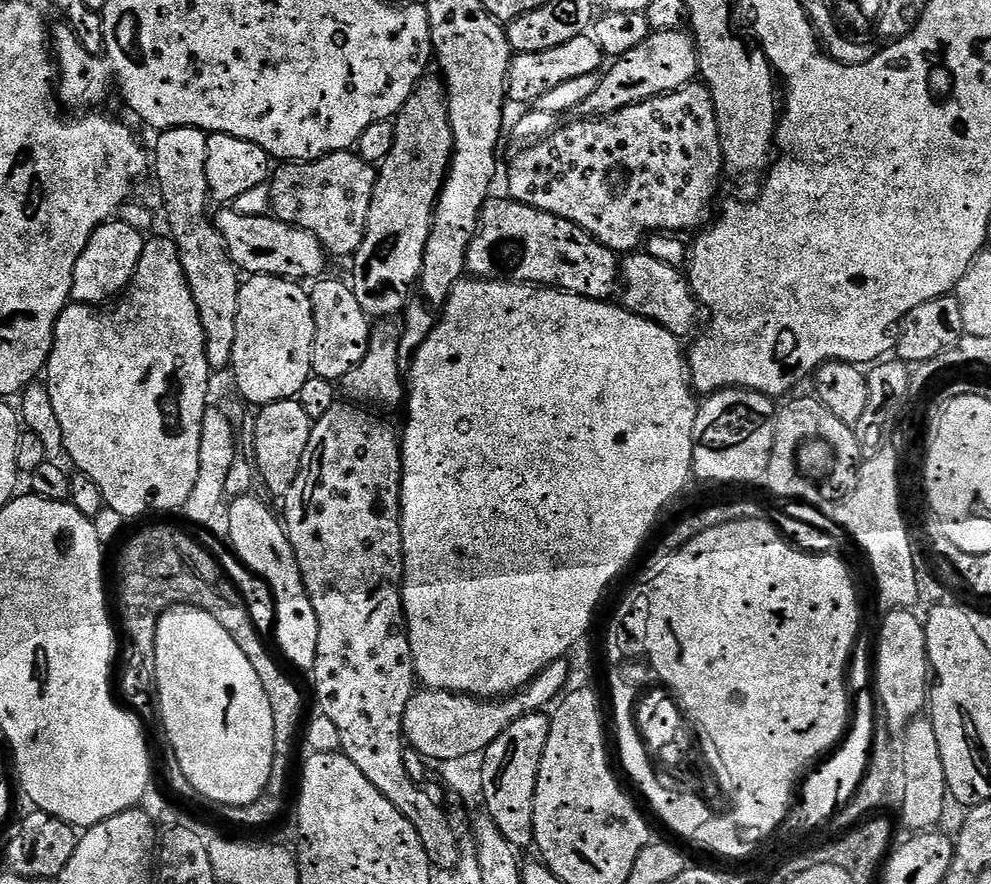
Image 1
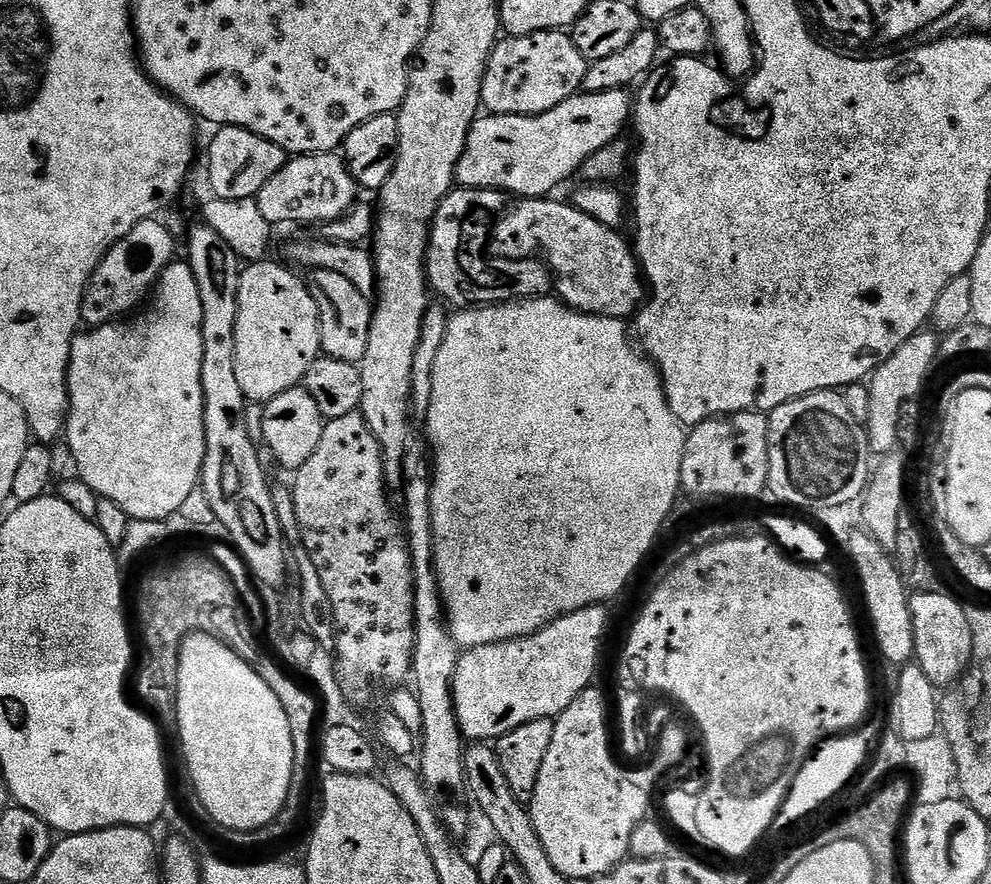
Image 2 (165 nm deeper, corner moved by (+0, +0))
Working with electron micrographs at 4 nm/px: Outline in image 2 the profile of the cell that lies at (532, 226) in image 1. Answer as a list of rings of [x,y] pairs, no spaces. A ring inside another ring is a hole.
[[[453,187],[446,199],[440,203],[436,211],[436,217],[432,220],[432,229],[428,235],[428,259],[426,261],[426,275],[428,287],[433,293],[436,292],[445,305],[456,310],[465,308],[478,308],[489,304],[506,304],[517,298],[535,298],[549,295],[550,273],[548,265],[536,258],[527,260],[501,260],[484,257],[486,252],[486,236],[480,233],[480,220],[472,213],[472,208],[481,208],[484,212],[496,212],[500,214],[505,211],[505,193],[498,192],[494,188],[461,188]]]

